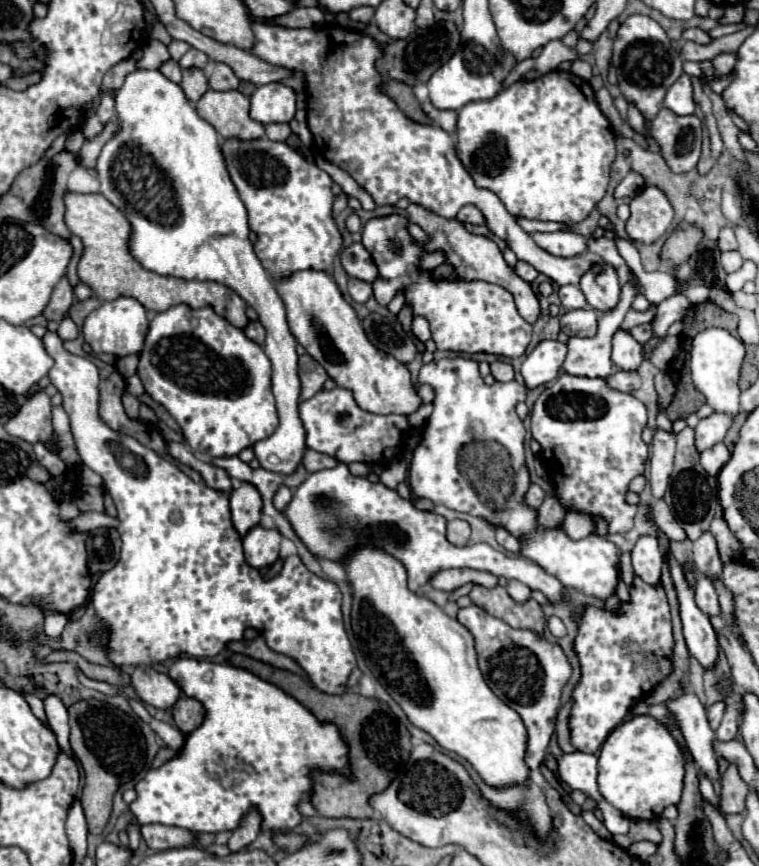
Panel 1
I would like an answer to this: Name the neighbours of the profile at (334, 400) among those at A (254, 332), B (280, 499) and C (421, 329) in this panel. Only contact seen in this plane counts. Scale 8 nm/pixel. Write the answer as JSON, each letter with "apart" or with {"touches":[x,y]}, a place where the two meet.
{"A":"apart","B":"apart","C":"apart"}

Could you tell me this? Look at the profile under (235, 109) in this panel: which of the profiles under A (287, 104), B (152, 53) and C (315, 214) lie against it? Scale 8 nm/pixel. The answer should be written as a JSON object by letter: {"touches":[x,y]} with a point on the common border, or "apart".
{"A":{"touches":[250,116]},"B":"apart","C":{"touches":[243,140]}}

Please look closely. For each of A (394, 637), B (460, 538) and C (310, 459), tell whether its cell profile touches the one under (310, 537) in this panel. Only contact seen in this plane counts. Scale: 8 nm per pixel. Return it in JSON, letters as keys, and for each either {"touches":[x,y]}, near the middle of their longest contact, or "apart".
{"A":{"touches":[392,555]},"B":{"touches":[449,541]},"C":{"touches":[324,468]}}

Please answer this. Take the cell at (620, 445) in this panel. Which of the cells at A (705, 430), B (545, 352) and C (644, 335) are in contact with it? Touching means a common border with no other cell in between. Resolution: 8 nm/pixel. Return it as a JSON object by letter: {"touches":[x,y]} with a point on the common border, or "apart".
{"A":"apart","B":{"touches":[554,380]},"C":"apart"}

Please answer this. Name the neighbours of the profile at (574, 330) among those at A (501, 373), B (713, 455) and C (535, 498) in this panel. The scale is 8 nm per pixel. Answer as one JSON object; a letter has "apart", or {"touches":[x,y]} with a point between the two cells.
{"A":"apart","B":"apart","C":"apart"}

